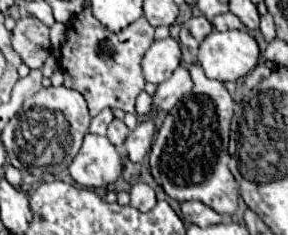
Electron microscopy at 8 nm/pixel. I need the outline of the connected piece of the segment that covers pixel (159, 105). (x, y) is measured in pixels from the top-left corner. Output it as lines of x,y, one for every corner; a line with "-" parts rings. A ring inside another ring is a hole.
181,63
167,81
157,85
157,91
153,95
153,105
147,115
153,117
161,111
171,111
177,105
179,97
187,93
187,89
191,89
191,77
187,73
187,63

